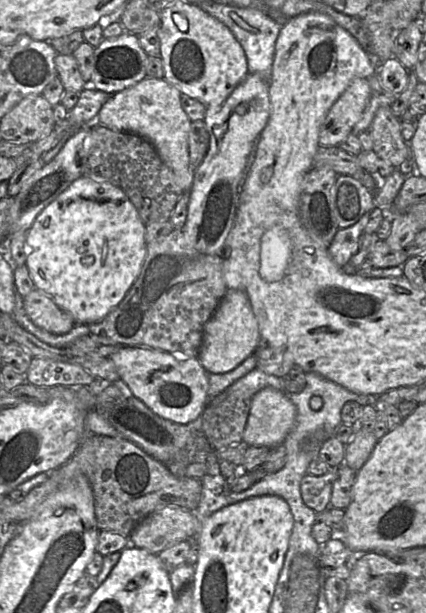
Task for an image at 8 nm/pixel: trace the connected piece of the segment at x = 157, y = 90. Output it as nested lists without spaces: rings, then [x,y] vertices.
[[[145,77],[134,86],[113,94],[100,109],[96,121],[112,130],[134,133],[147,139],[174,173],[184,193],[190,192],[194,171],[190,166],[188,152],[192,121],[182,108],[181,94],[165,79]]]

